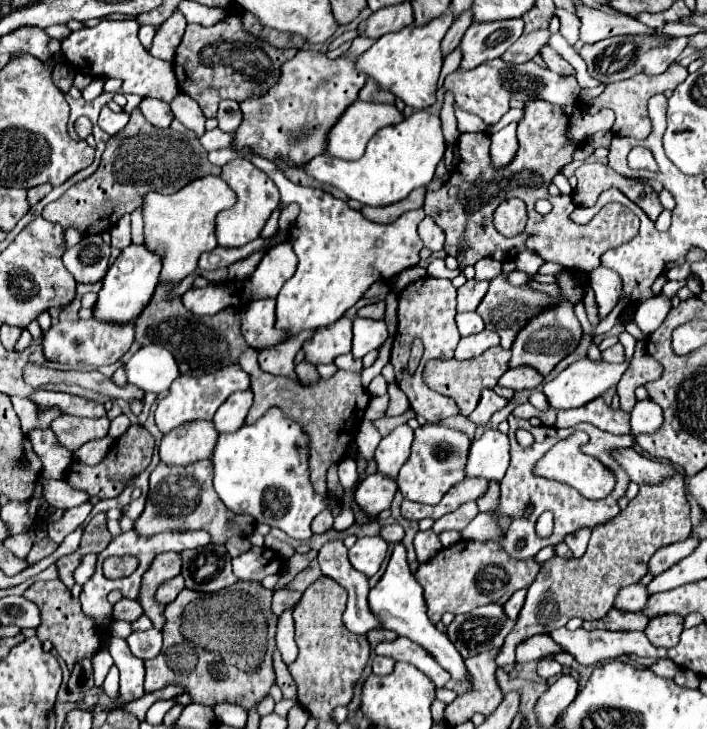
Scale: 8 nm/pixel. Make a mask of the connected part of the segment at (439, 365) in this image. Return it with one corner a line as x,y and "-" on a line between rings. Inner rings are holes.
498,345
498,347
488,349
484,355
476,357
476,359
466,359
466,361
458,361
458,359
428,361
426,367
424,367
424,381
434,391
452,397
456,401
456,405
460,407
460,415
468,417
476,409
476,403
480,399
480,391
484,387
492,389
498,383
498,379
504,375
504,371
508,371
508,365
510,365
510,351
504,351

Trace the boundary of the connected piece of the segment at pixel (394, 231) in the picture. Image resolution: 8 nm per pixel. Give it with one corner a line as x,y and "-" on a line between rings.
246,155
244,159
250,159
258,169
264,169
278,185
282,193
281,209
291,203
300,205
300,215
290,229
290,243
298,257
298,269
276,297
278,327
290,331
292,337
300,331
314,331
332,325
370,289
372,283
390,281
404,269
418,265
418,253
424,247
416,231
418,223
424,219
422,209
404,213
394,223
378,225
322,189
290,183
276,165
266,159

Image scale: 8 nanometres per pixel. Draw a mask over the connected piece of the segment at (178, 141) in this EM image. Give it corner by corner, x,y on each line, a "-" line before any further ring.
132,111
124,131
108,139
100,167
84,181
72,185
60,199
46,205
42,217
60,223
64,229
76,227
82,235
102,233
114,227
126,213
142,207
148,191
164,195
176,193
190,181
210,173
220,175
222,169
208,161
208,151
198,139
190,139
172,129
152,127
140,111

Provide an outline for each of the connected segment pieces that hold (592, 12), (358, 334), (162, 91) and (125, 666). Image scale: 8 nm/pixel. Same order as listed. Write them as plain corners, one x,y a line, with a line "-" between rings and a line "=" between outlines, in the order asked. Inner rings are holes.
574,1
574,7
580,19
580,41
584,43
596,43
596,41
616,37
616,35
642,35
642,37
660,35
658,31
646,27
644,23
628,15
604,13
600,9
586,7
580,1
=
354,319
354,339
352,339
352,355
356,359
362,359
366,353
378,349
388,339
388,327
386,321
374,321
374,319
=
102,19
96,27
72,31
66,39
62,39
62,53
68,59
68,63
80,73
88,73
90,77
106,75
122,79
122,93
136,93
140,97
154,97
170,103
178,93
172,63
156,59
144,51
142,43
138,41
138,27
140,25
134,19
=
112,637
108,651
116,663
116,667
120,669
120,697
108,703
108,711
114,709
122,709
126,707
130,701
138,699
144,695
144,665
142,659
136,659
130,651
124,639
120,637

